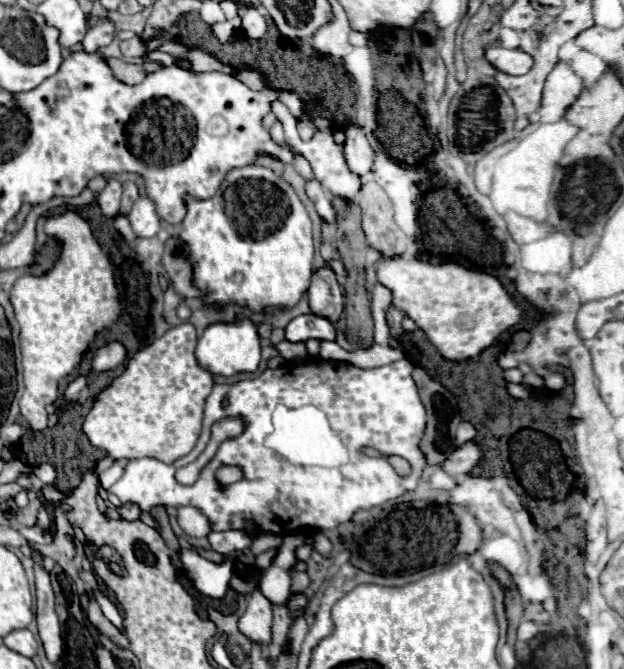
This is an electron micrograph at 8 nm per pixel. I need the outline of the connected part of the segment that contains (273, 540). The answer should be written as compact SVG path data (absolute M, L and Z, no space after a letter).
M264 534L264 536L256 536L252 540L252 554L262 554L266 550L272 550L272 548L278 548L282 542L282 536L274 536L274 534Z

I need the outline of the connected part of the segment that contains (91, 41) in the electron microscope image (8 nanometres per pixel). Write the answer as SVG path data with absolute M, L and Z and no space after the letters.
M110 20L98 22L96 26L88 28L84 40L82 40L82 48L88 52L98 52L98 48L108 46L114 38L114 24Z

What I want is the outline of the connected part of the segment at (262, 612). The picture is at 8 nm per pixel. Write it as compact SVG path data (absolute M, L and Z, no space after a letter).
M256 588L248 596L248 608L242 614L240 632L246 634L250 640L268 644L270 642L270 626L272 626L272 602Z

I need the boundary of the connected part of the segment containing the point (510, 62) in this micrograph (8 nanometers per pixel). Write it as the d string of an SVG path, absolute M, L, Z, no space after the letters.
M502 46L488 48L486 58L496 70L500 70L504 74L514 74L514 76L526 74L534 64L532 56L526 54L524 50L508 50Z

